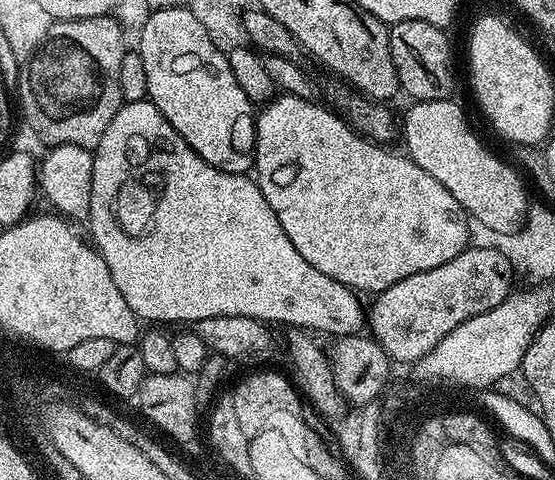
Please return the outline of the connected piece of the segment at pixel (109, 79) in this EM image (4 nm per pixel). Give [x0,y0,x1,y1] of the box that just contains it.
[17,17,125,151]

